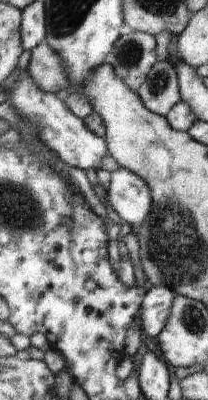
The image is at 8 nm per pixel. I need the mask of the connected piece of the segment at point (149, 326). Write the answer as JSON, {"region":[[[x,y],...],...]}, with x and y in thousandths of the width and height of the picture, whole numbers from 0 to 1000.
{"region":[[[769,710],[716,723],[678,773],[683,830],[692,843],[764,843],[827,783],[846,738],[813,715]]]}

